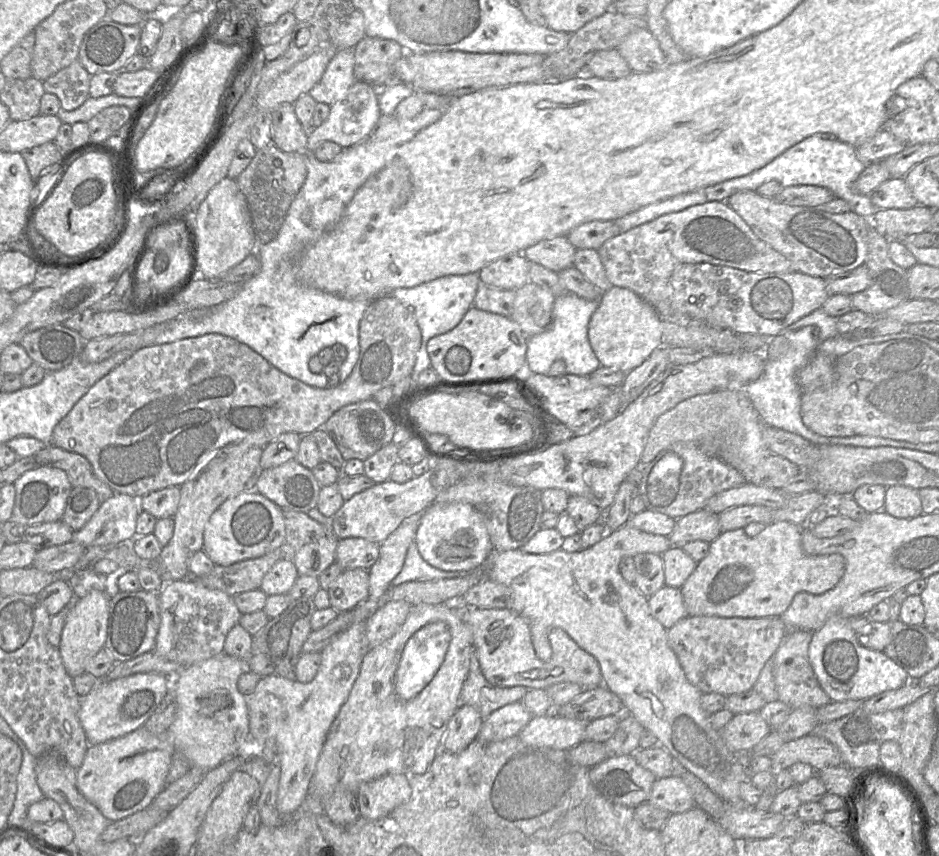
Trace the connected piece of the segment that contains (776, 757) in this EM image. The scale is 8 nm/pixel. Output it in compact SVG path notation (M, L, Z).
M814 734L785 742L770 758L776 769L789 768L797 762L809 764L815 772L842 765L839 750L824 738Z

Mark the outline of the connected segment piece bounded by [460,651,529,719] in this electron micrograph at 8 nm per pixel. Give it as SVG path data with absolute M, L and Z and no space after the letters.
M476 651L470 658L468 675L460 693L460 704L473 706L483 719L507 704L519 702L529 689L524 686L498 687L484 677Z

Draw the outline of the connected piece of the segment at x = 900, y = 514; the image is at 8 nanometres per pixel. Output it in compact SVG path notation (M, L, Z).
M906 486L886 487L883 511L895 518L914 518L923 514L918 490Z

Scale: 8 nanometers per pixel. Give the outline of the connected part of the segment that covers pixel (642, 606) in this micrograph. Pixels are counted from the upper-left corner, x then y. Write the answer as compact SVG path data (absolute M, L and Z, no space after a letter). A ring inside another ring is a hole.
M625 524L615 531L607 531L605 536L598 543L577 552L566 552L561 548L547 554L530 554L524 552L522 549L503 552L493 551L485 563L485 577L505 584L511 589L511 598L507 608L513 610L527 621L530 628L534 650L536 656L540 660L547 661L551 657L552 649L548 639L550 630L553 628L563 629L580 648L596 658L602 674L602 685L620 698L625 713L632 715L645 728L645 730L652 732L657 737L658 744L661 747L667 750L684 768L698 777L725 804L742 804L743 801L739 795L739 788L742 782L749 780L746 767L744 767L740 762L739 754L731 752L721 739L719 731L712 727L710 721L711 714L708 714L701 707L702 692L687 680L676 654L668 644L667 629L663 627L662 624L650 613L648 597L639 592L633 584L628 583L619 571L619 562L623 557L634 557L639 553L656 553L662 555L671 546L668 536L647 533Z

